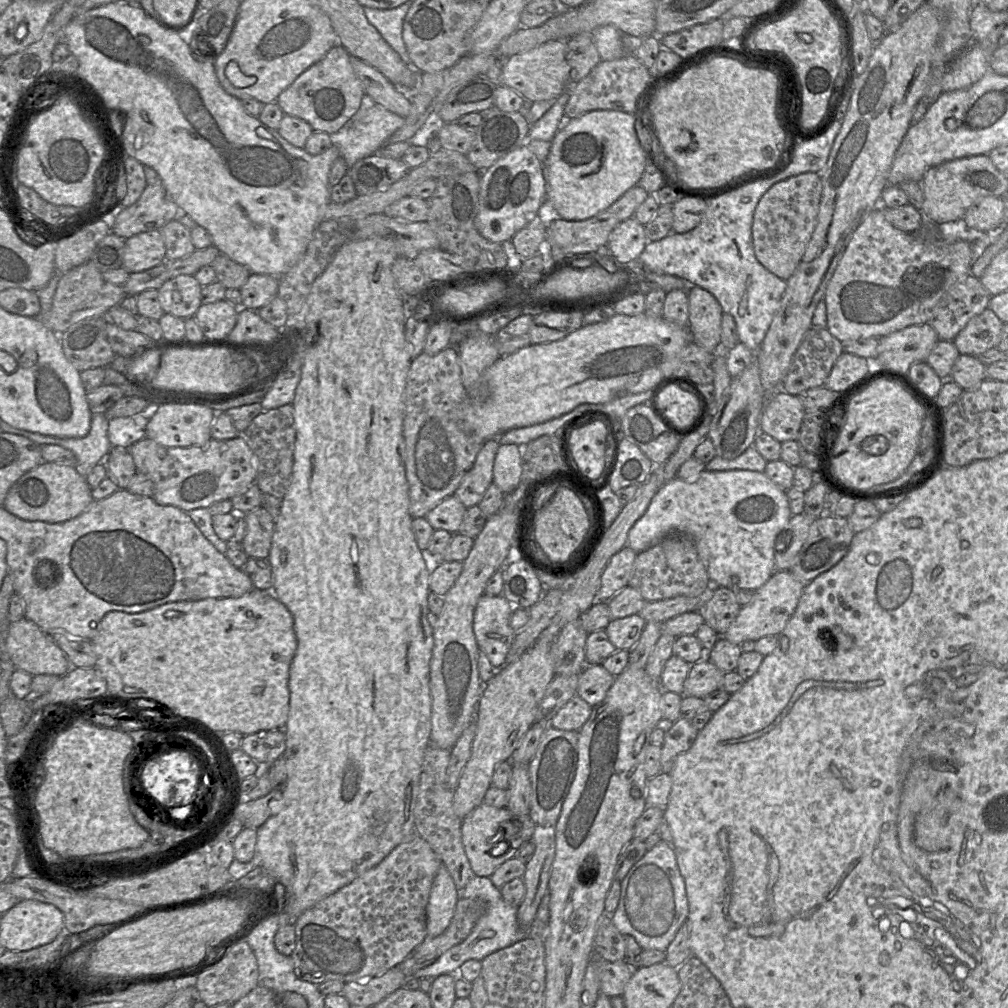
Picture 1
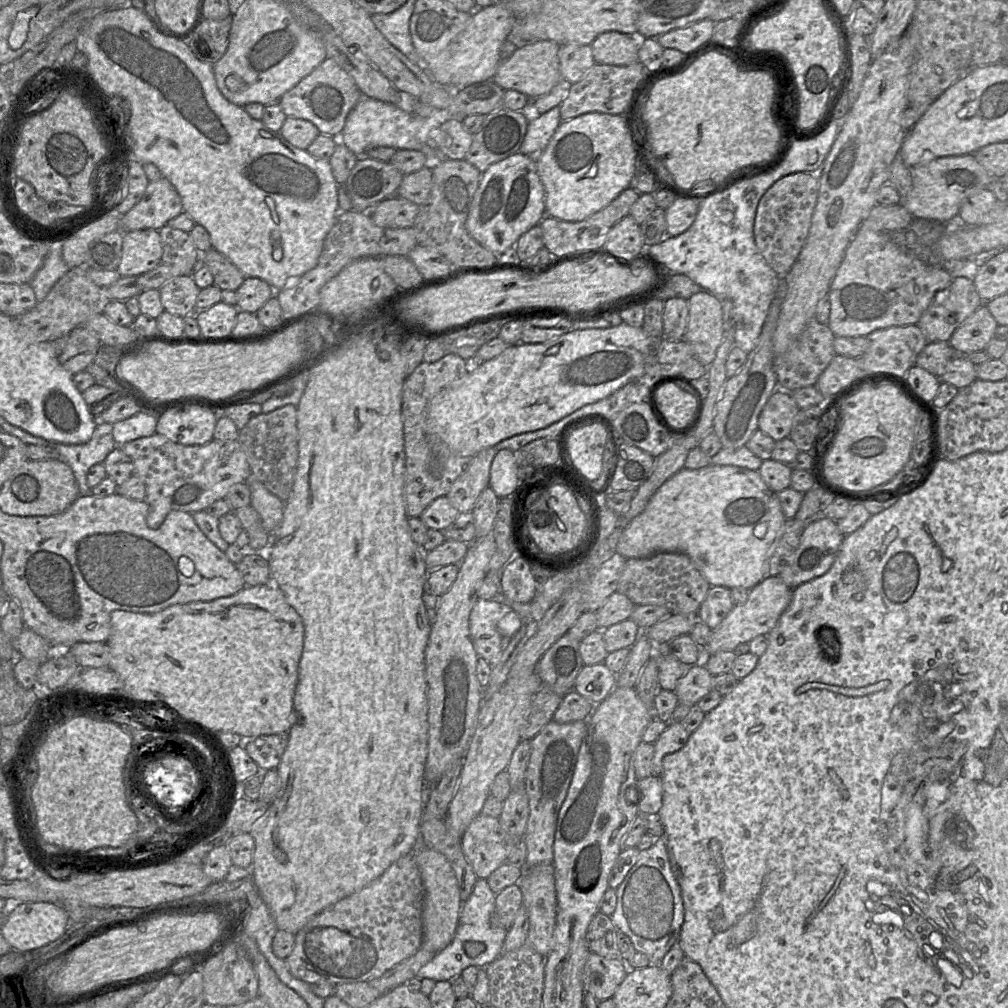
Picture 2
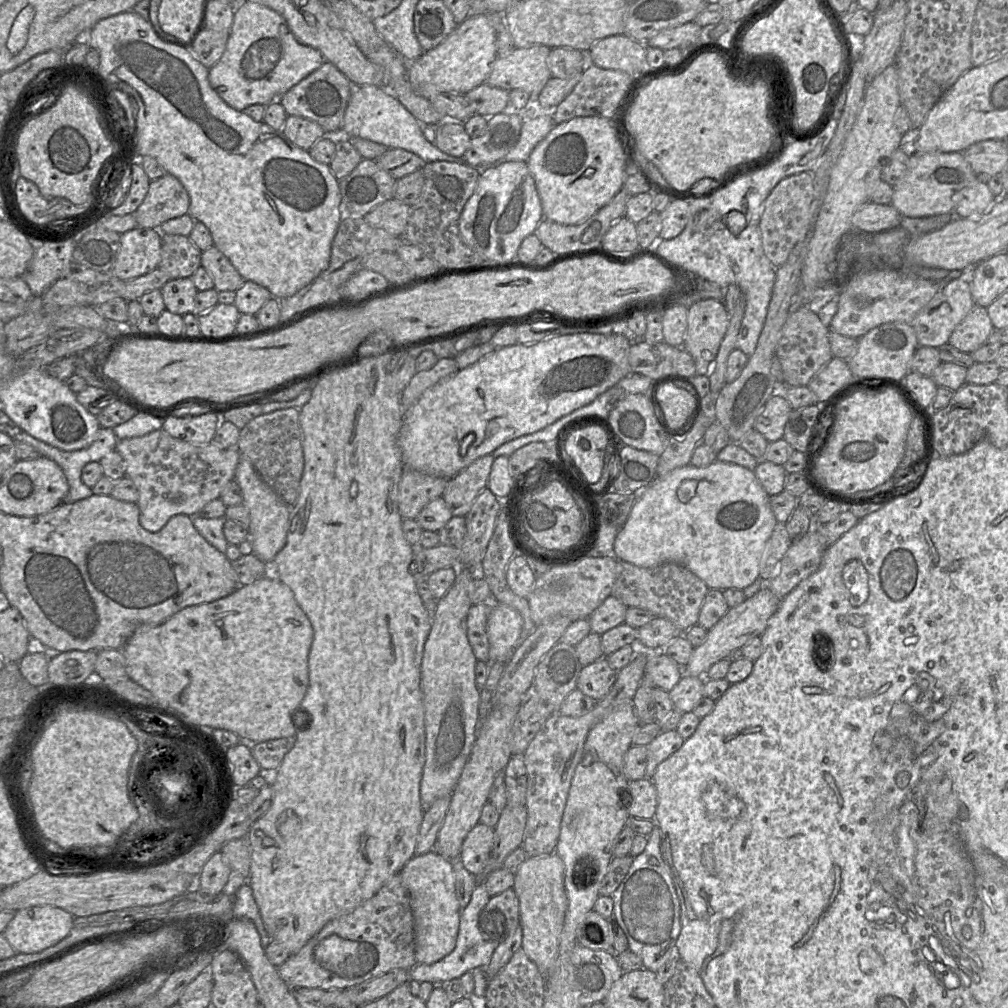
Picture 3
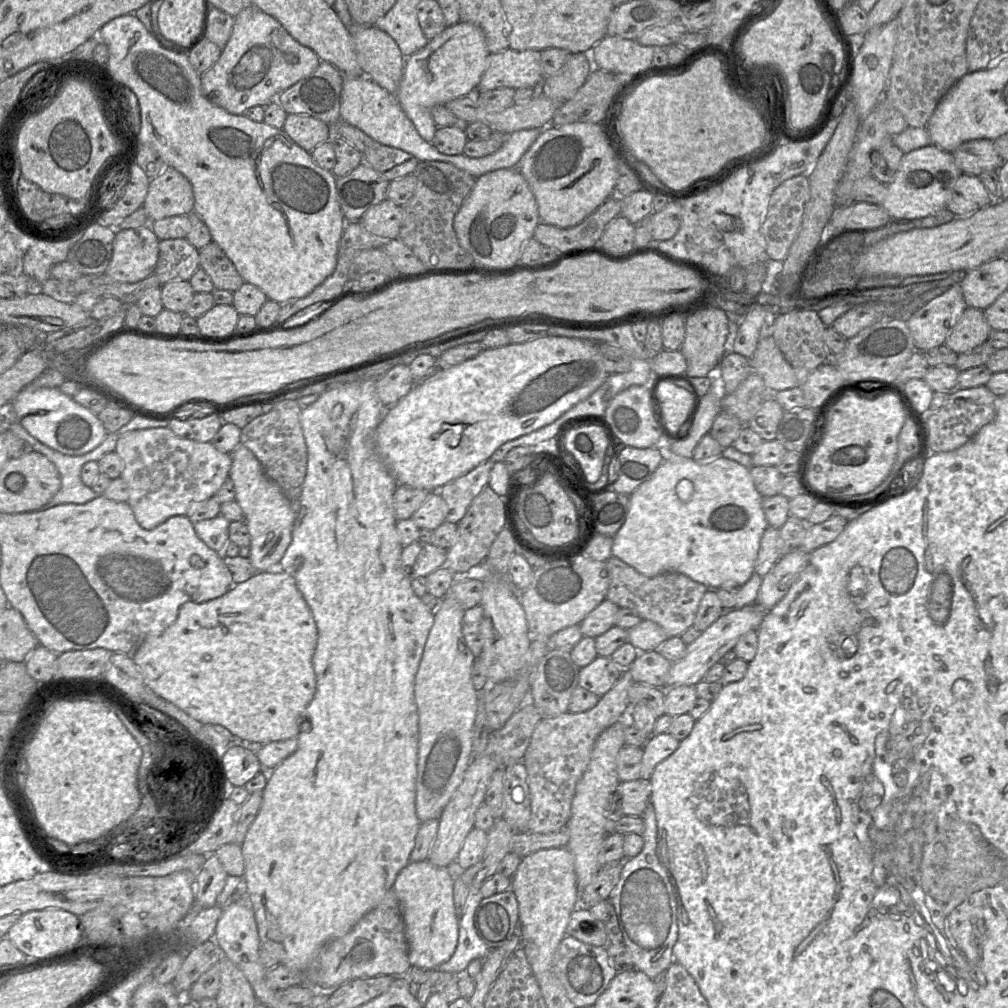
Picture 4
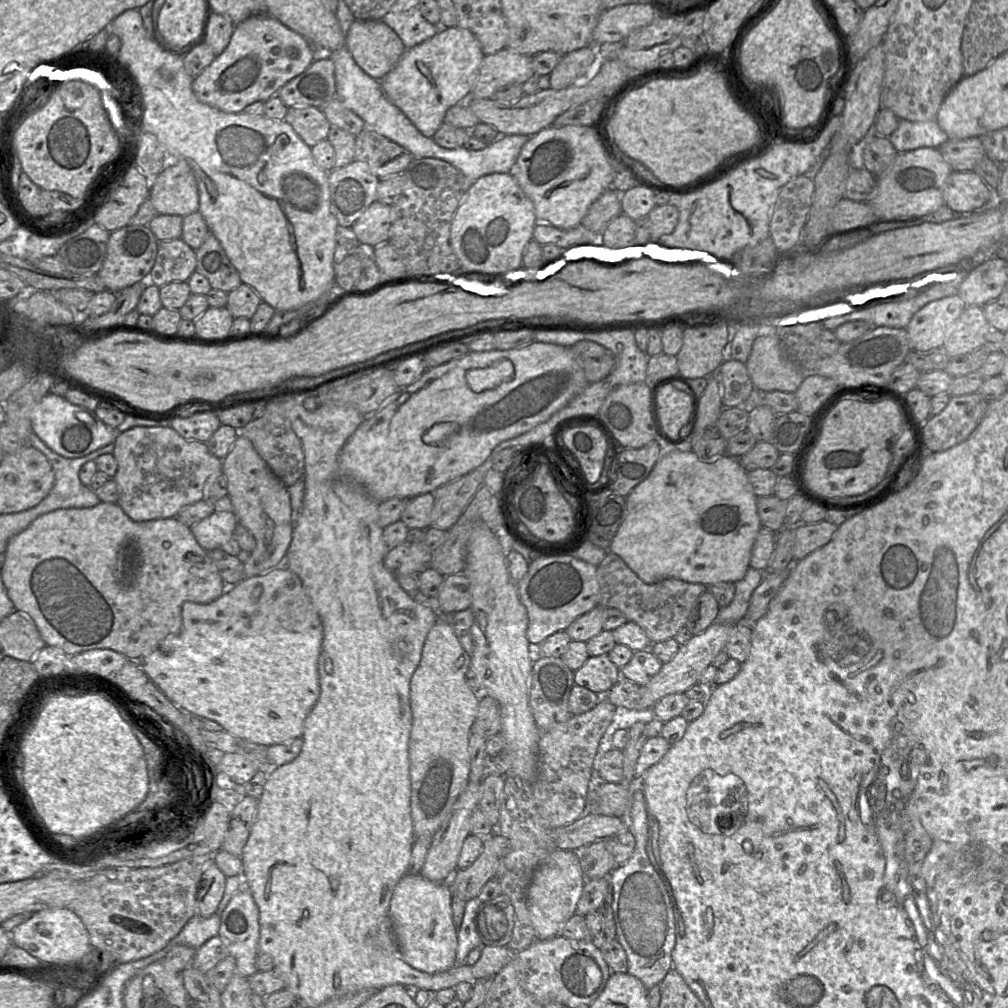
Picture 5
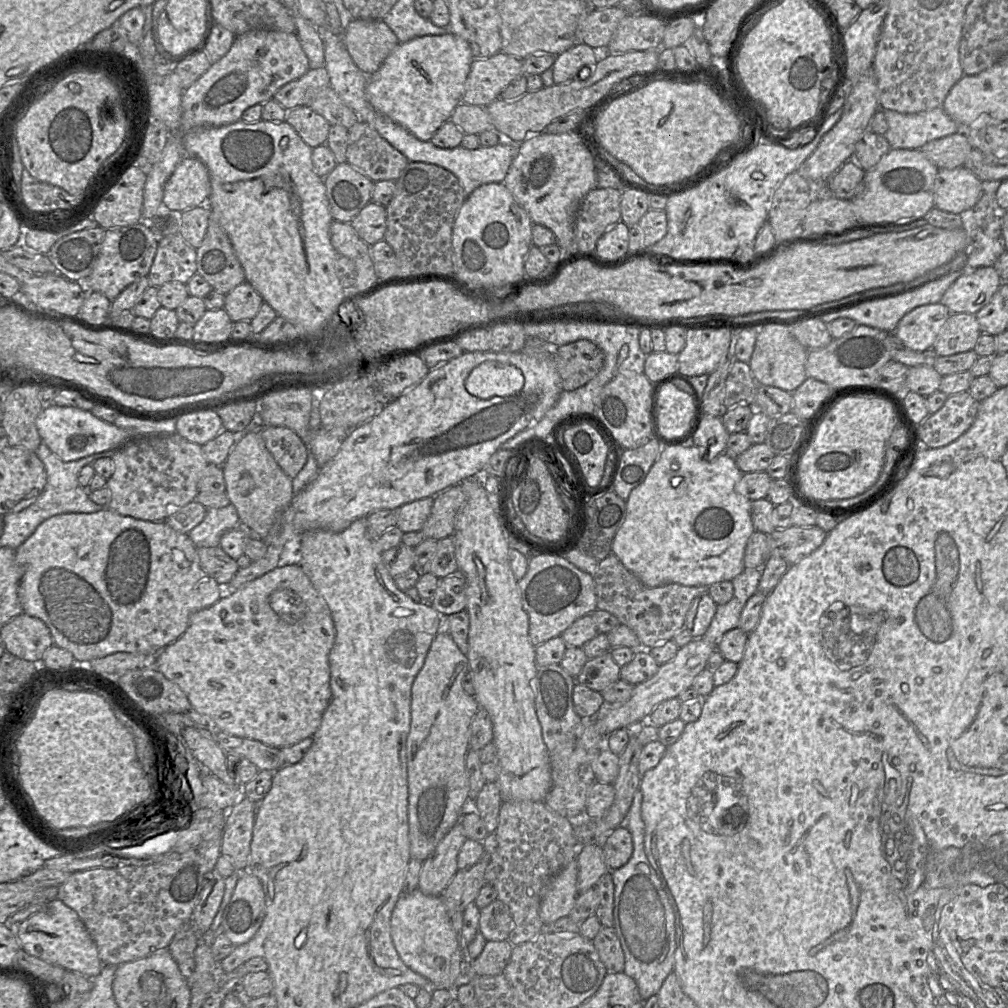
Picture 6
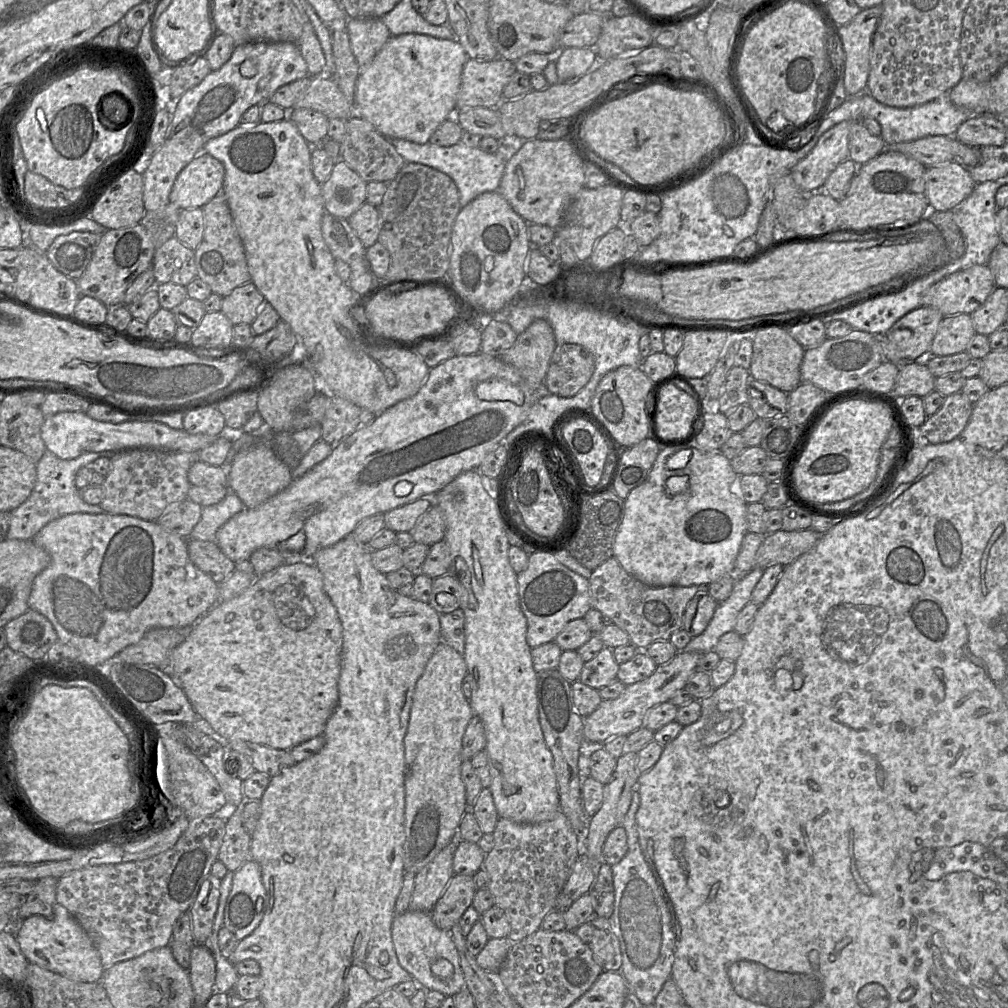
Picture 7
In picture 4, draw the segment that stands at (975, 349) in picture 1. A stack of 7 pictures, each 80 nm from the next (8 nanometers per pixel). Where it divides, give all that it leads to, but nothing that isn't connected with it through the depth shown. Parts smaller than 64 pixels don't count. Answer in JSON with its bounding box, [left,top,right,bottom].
[945,307,991,355]

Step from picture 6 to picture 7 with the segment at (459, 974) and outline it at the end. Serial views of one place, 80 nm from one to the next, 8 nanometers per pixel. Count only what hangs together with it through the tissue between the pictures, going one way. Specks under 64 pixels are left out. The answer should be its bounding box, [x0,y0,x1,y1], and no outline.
[392,909,465,997]

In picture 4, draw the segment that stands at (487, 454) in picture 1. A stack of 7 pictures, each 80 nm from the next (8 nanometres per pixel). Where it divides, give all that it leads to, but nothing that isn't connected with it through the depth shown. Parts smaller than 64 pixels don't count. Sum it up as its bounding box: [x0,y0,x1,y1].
[437,459,494,523]

